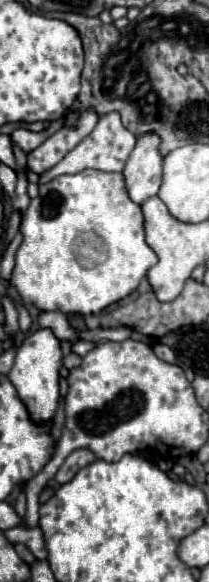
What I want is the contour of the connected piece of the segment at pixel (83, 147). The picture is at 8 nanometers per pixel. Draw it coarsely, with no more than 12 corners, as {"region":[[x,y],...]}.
{"region":[[117,113],[95,129],[39,185],[85,169],[121,171],[135,137]]}

